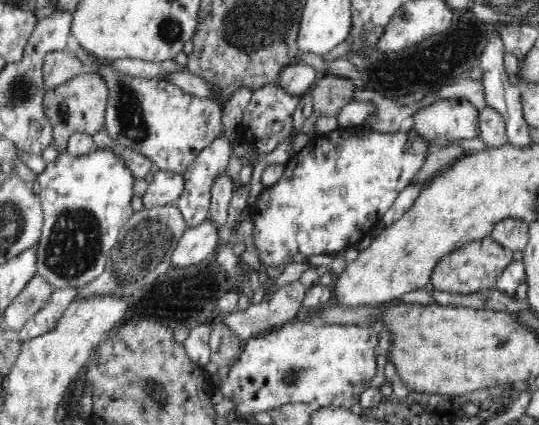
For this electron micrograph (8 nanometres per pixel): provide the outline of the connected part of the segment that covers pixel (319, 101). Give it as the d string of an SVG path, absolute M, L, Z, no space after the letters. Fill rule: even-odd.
M330 74L321 75L308 90L312 99L313 113L318 116L338 116L340 110L352 100L352 80Z

